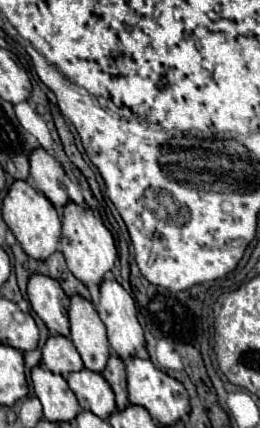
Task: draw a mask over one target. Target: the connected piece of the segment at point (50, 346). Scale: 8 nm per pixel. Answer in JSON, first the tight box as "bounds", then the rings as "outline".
{"bounds":[42,335,84,375],"outline":[[[64,335],[48,337],[42,349],[42,363],[46,369],[60,375],[68,375],[70,371],[80,371],[84,367],[72,339]]]}

